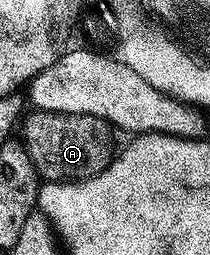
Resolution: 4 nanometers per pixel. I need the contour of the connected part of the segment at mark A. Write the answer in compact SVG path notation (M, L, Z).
M31 110L21 120L21 131L20 146L26 151L30 163L43 180L54 185L76 183L99 175L112 158L108 125L103 119L91 115Z

